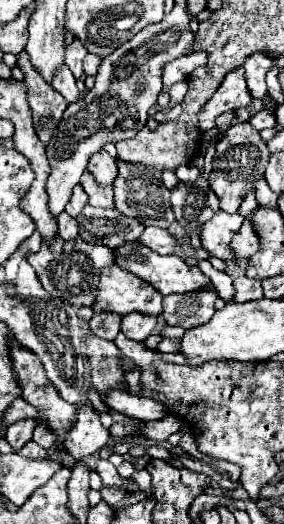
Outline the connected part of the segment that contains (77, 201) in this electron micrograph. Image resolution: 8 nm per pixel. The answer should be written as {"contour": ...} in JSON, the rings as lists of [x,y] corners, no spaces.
{"contour":[[[76,184],[76,186],[74,186],[74,192],[72,192],[72,198],[70,198],[70,202],[66,204],[66,212],[68,212],[72,218],[76,218],[78,212],[82,212],[84,206],[86,206],[86,192],[82,190],[80,184]]]}

